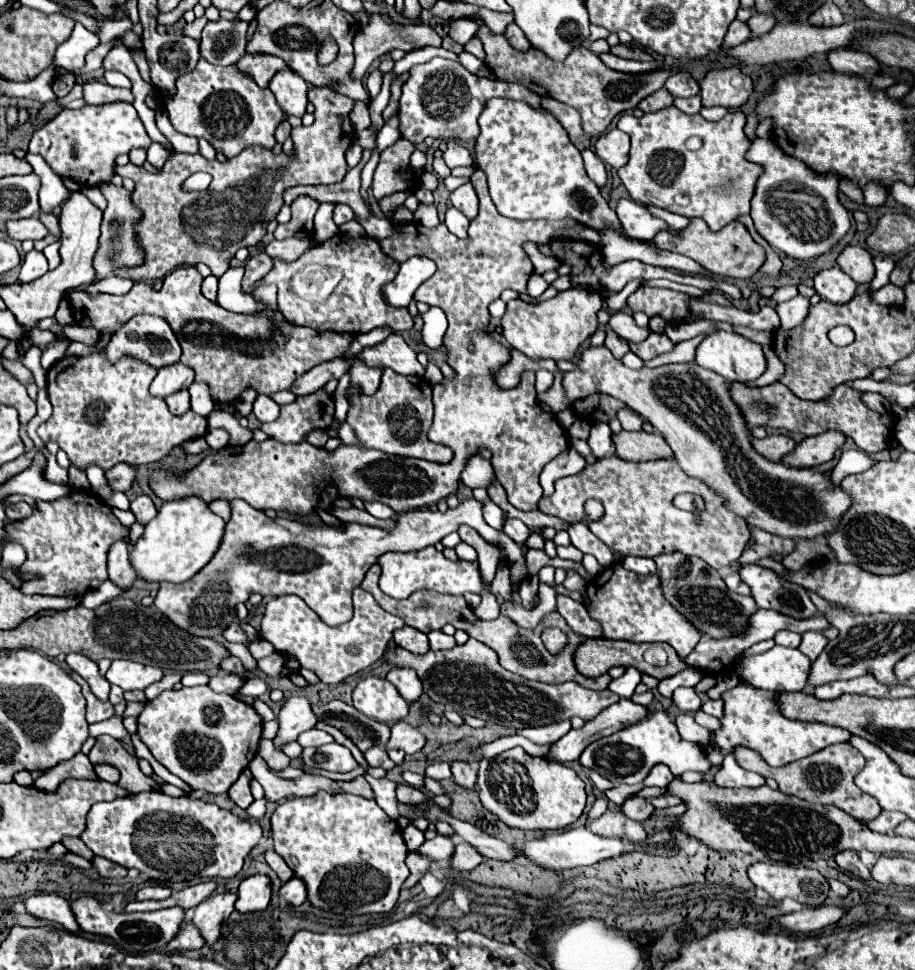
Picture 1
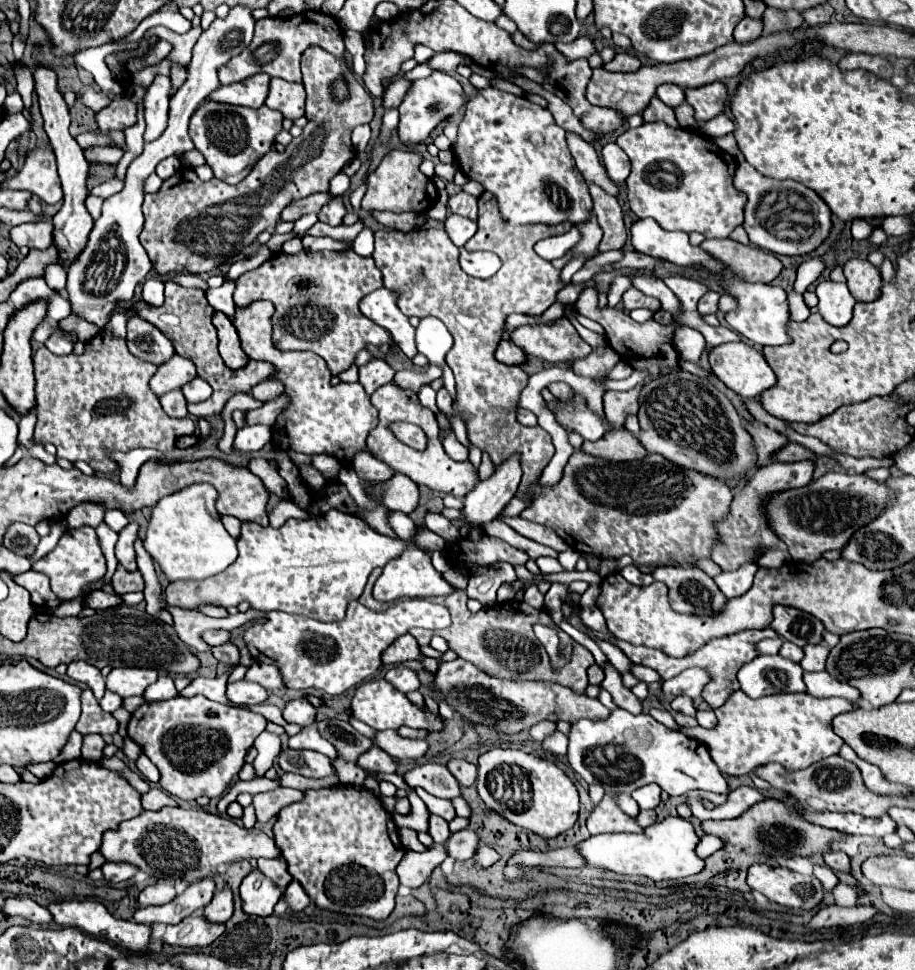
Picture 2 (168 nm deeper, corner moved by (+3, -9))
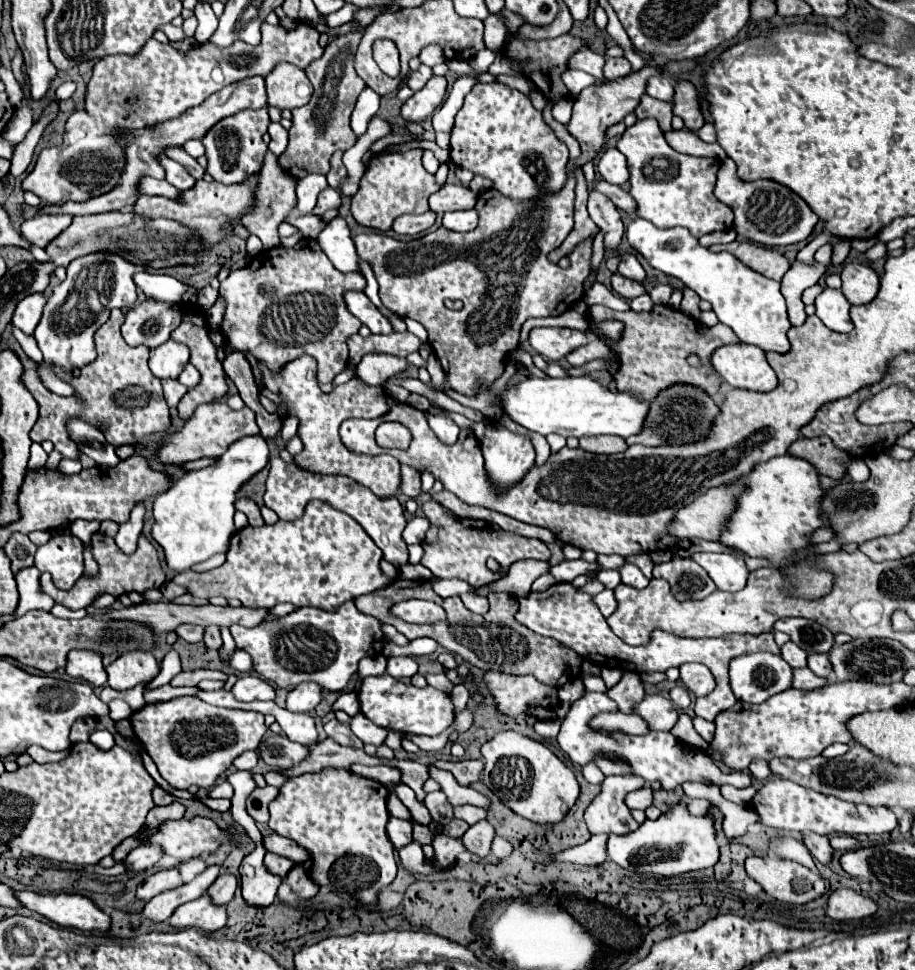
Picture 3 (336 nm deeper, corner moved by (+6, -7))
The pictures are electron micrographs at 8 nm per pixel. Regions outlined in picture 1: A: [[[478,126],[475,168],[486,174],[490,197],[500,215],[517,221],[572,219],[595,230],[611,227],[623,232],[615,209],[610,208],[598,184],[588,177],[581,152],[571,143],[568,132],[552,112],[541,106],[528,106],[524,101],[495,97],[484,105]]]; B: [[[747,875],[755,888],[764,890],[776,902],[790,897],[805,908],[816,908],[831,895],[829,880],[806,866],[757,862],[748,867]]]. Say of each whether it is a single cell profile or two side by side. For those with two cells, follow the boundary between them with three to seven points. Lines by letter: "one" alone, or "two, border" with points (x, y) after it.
A: one
B: one

